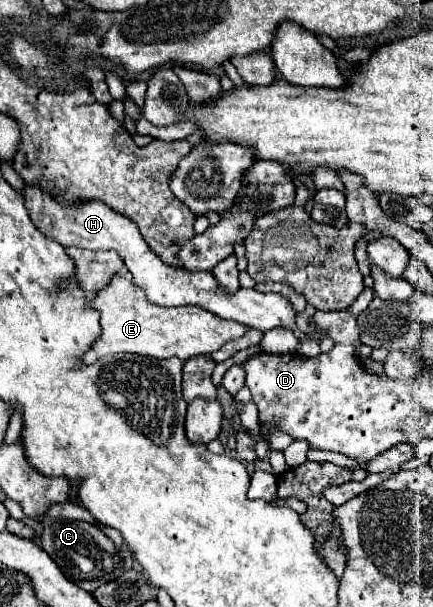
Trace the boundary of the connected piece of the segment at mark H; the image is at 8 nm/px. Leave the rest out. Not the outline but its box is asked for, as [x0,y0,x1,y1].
[24,186,296,332]

